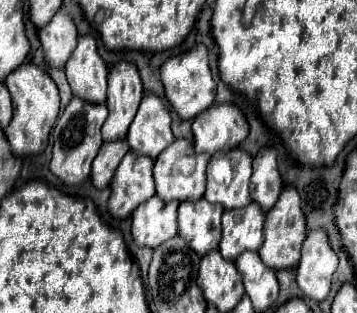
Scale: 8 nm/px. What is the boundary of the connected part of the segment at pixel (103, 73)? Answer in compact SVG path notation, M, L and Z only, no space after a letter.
M79 36L77 50L65 64L65 74L77 98L89 104L105 104L109 70L97 54L97 44L91 36Z

